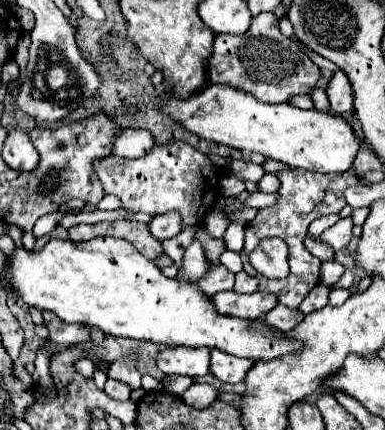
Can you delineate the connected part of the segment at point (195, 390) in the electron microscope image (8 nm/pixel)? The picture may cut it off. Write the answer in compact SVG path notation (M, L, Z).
M193 384L183 392L183 402L193 408L205 408L217 398L217 390L209 384Z

